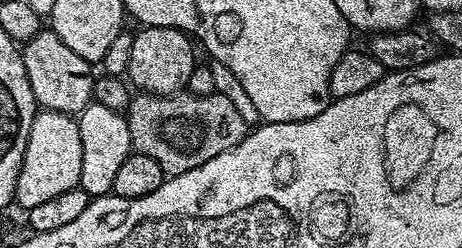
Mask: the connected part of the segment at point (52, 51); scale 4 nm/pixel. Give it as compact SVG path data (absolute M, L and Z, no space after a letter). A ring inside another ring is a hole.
M41 28L32 39L22 46L26 64L26 80L30 80L30 92L34 92L37 107L78 116L92 101L94 81L93 63L82 60L78 52L73 52L51 28Z

